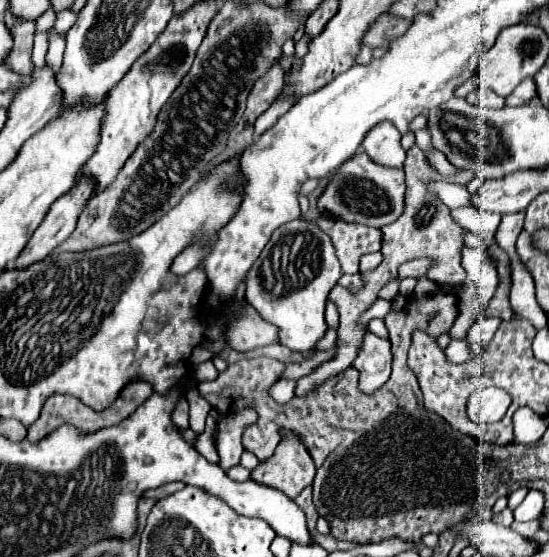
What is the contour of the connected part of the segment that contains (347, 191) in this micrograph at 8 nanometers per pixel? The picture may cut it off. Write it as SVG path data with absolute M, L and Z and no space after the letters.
M360 152L334 172L326 190L318 198L318 210L326 216L334 216L346 222L380 228L394 222L394 218L402 214L404 192L406 192L406 184L404 184L404 172L400 168L382 166L374 162L368 154Z

